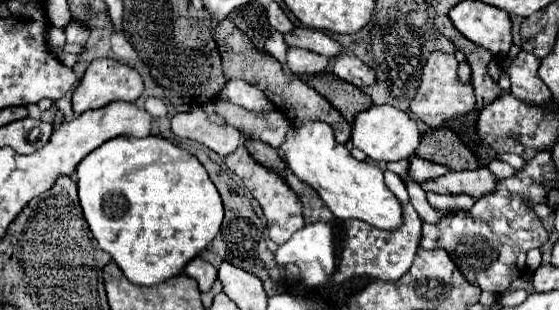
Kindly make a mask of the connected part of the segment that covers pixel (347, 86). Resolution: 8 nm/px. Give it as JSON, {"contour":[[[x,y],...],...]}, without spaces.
{"contour":[[[323,71],[317,75],[295,75],[295,77],[313,87],[317,93],[321,93],[349,123],[353,123],[359,111],[373,105],[369,95],[365,95],[361,89],[353,87],[351,83],[339,79],[333,73]]]}

